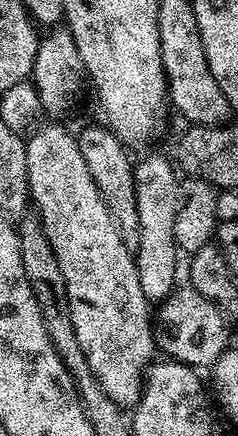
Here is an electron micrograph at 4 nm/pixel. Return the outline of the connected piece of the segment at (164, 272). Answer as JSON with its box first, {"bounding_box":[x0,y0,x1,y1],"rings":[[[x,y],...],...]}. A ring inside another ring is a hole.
{"bounding_box":[133,153,180,303],"rings":[[[150,153],[147,157],[137,158],[134,166],[136,211],[140,215],[140,247],[133,250],[133,255],[136,271],[140,275],[140,288],[151,303],[165,301],[174,292],[174,280],[178,277],[180,250],[176,243],[176,195],[180,177],[171,158],[167,157],[162,153]]]}

